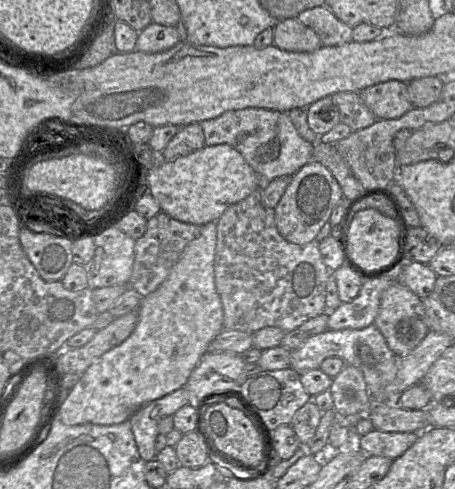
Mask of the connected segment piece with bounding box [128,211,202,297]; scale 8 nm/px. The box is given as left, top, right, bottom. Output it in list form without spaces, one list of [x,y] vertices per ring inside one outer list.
[[[160,211],[147,220],[146,232],[135,241],[134,263],[128,287],[142,297],[155,291],[169,275],[185,247],[199,236],[202,226],[181,222]]]

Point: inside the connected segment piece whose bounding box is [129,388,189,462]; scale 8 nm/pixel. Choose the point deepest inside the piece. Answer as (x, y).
(144, 422)

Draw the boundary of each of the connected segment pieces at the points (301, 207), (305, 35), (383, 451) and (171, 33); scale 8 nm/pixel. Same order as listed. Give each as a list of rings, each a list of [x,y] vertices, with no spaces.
[[[316,160],[302,166],[292,177],[274,208],[276,227],[290,243],[305,245],[315,240],[332,210],[343,200],[341,188],[327,167]]]
[[[297,18],[279,21],[273,27],[273,45],[290,52],[312,52],[323,46],[317,33]]]
[[[372,430],[360,438],[360,448],[368,456],[382,456],[395,460],[418,439],[419,433],[390,433]]]
[[[151,22],[138,33],[137,51],[157,53],[168,50],[180,42],[176,26],[166,26]]]

